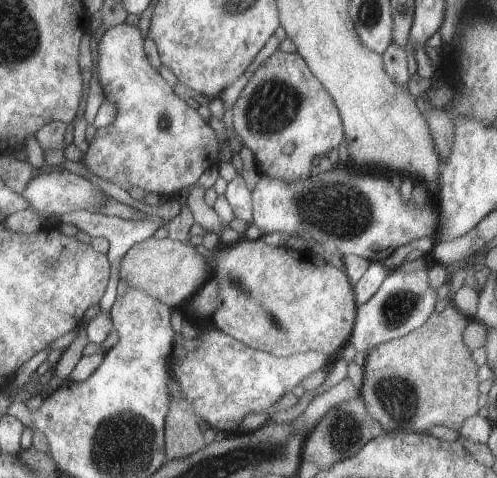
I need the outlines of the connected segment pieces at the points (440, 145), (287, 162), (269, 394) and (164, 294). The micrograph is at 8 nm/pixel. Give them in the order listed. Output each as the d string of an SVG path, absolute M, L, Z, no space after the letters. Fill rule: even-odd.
M422 96L417 98L416 104L430 126L430 132L432 132L439 156L442 160L446 160L452 152L452 144L454 144L454 136L456 136L451 116L443 108L434 108L430 102L424 102L421 99Z
M276 50L250 78L238 100L234 103L233 130L244 145L252 150L261 176L269 176L288 184L298 180L308 180L316 156L326 156L334 148L338 149L344 140L343 122L334 100L320 80L312 74L306 61L298 51L293 53Z
M220 329L199 331L198 348L188 351L182 360L173 359L170 363L173 380L180 384L184 398L192 404L198 419L226 434L234 432L250 412L272 406L305 376L330 367L333 362L330 356L318 351L277 357L245 345Z
M153 235L134 244L122 258L120 278L126 280L129 288L144 290L154 300L159 300L171 309L181 310L190 298L208 281L207 260L189 242L184 243L165 237L156 239Z

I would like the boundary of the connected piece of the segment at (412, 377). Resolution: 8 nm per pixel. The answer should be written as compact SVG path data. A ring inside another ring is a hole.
M448 300L446 308L442 312L434 311L420 328L402 338L378 344L368 352L360 396L368 414L382 425L384 431L429 433L434 426L442 425L458 432L464 420L478 415L481 395L478 385L481 382L476 371L479 366L472 360L470 348L464 344L464 329L470 321Z

